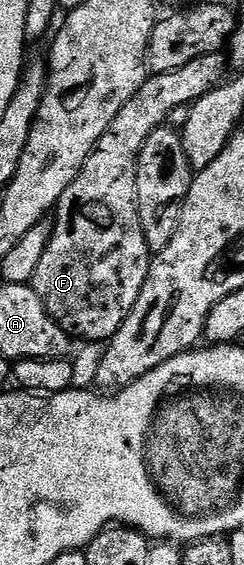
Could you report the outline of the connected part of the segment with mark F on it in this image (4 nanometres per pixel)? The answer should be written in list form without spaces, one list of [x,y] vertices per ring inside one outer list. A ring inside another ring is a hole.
[[[218,53],[201,56],[201,60],[192,60],[185,64],[185,68],[177,68],[177,72],[151,74],[145,85],[135,93],[133,100],[129,100],[129,104],[117,112],[113,124],[109,124],[105,136],[101,136],[79,175],[61,196],[53,211],[55,227],[49,248],[45,248],[30,285],[37,292],[41,304],[45,304],[47,315],[63,327],[68,335],[76,339],[84,338],[87,342],[106,343],[133,312],[133,304],[137,304],[137,296],[141,296],[141,288],[145,288],[153,257],[141,228],[137,200],[137,168],[141,148],[145,148],[145,140],[149,140],[152,132],[171,118],[175,108],[190,106],[201,96],[216,90],[224,81],[223,73],[228,70],[228,59]]]

